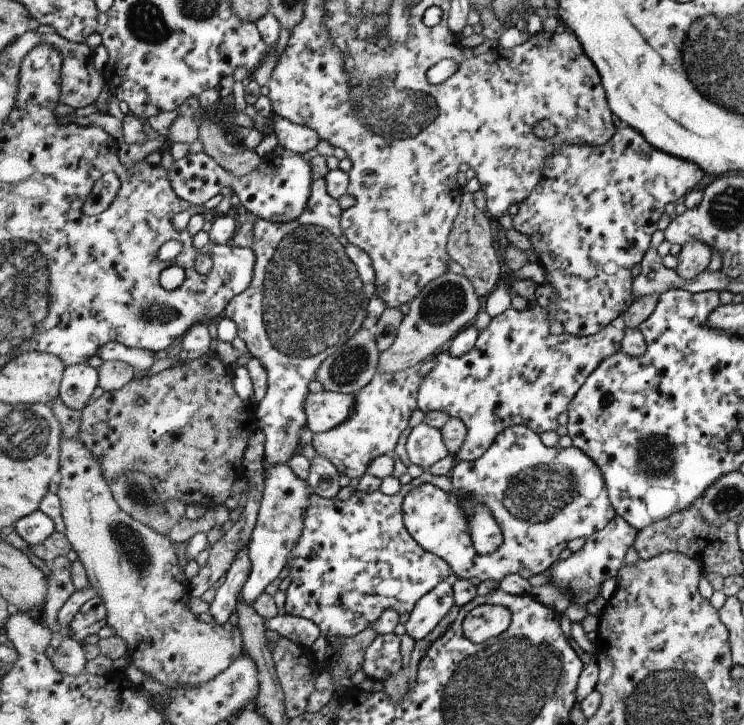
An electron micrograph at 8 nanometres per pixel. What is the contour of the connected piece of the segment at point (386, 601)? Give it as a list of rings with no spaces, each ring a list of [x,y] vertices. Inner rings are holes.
[[[424,472],[421,476],[416,479],[412,479],[406,485],[400,487],[400,491],[394,495],[385,495],[383,492],[377,491],[374,493],[366,493],[363,491],[356,490],[356,492],[346,501],[341,501],[339,498],[335,497],[334,499],[326,499],[322,496],[312,494],[312,499],[310,502],[310,507],[308,508],[306,519],[305,519],[305,528],[299,542],[295,545],[292,559],[288,562],[287,566],[289,568],[289,576],[291,576],[292,581],[289,588],[285,591],[286,601],[285,601],[285,612],[287,614],[295,615],[298,617],[307,617],[309,620],[313,620],[319,628],[322,630],[323,636],[326,638],[328,636],[336,637],[354,637],[359,633],[362,633],[365,629],[373,627],[374,624],[379,620],[379,617],[387,609],[395,609],[399,614],[403,612],[408,612],[411,614],[415,605],[426,596],[427,593],[431,592],[438,584],[441,584],[444,580],[447,580],[451,574],[454,574],[454,570],[450,563],[448,563],[444,558],[441,558],[439,555],[433,554],[431,551],[424,549],[416,540],[414,535],[410,533],[406,527],[405,514],[403,510],[403,505],[406,500],[406,496],[413,490],[415,487],[421,486],[423,483],[430,483],[433,486],[441,488],[443,492],[447,495],[453,493],[457,496],[459,500],[459,506],[463,508],[463,512],[467,516],[467,528],[469,528],[469,534],[471,534],[471,544],[473,544],[473,550],[477,550],[477,554],[481,556],[490,555],[499,550],[500,546],[503,546],[504,543],[504,534],[503,529],[500,527],[500,524],[497,522],[497,519],[494,517],[492,510],[486,504],[480,503],[473,499],[470,495],[462,492],[461,490],[454,491],[454,484],[452,483],[451,475],[437,476],[430,474],[429,472]]]

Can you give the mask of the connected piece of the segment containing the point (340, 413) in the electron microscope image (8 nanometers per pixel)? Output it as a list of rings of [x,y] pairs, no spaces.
[[[323,390],[309,393],[306,398],[308,428],[314,433],[324,433],[349,418],[355,406],[355,395]]]

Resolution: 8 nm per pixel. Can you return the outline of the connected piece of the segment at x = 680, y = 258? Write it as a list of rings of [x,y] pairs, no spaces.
[[[691,241],[681,245],[680,251],[677,254],[677,264],[675,272],[682,280],[695,278],[695,275],[706,270],[709,264],[709,256],[711,250],[707,245],[699,241]]]

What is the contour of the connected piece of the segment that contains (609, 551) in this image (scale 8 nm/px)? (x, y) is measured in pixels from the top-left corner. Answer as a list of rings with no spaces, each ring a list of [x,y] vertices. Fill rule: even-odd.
[[[622,516],[615,517],[602,531],[585,538],[583,546],[567,559],[559,559],[550,570],[550,583],[570,596],[570,602],[585,608],[601,594],[601,584],[609,578],[617,578],[625,565],[625,554],[633,544],[636,530]]]

